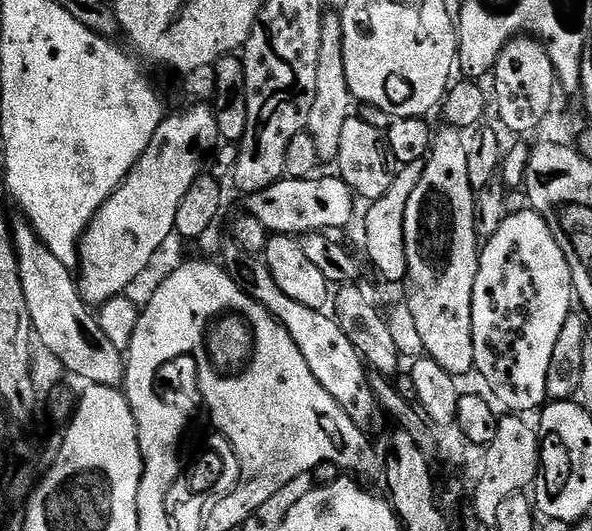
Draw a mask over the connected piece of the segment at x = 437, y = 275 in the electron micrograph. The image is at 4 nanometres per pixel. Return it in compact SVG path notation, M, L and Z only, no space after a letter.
M443 129L435 131L432 152L424 162L418 188L410 192L410 204L406 204L406 305L418 324L425 355L455 376L474 369L472 293L478 276L481 247L474 224L477 191L470 186L462 136L458 130Z

